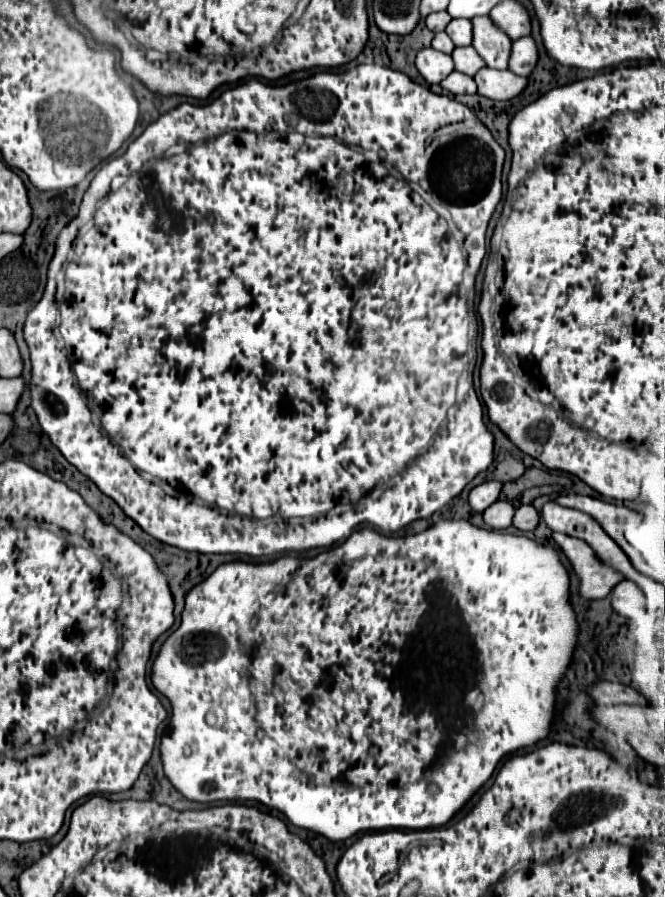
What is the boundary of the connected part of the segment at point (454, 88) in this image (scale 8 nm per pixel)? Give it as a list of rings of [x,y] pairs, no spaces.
[[[452,71],[446,79],[442,79],[440,87],[446,89],[446,91],[450,91],[450,93],[454,93],[454,95],[458,95],[458,93],[472,95],[472,93],[476,93],[474,79],[468,77],[468,75],[464,75],[464,73],[458,73],[458,71]]]

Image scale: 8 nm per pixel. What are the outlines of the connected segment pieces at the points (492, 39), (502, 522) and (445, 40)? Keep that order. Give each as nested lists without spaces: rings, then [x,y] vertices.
[[[474,17],[472,19],[472,47],[484,59],[484,63],[492,69],[506,69],[512,41],[508,35],[502,35],[492,23],[490,17]]]
[[[496,501],[492,503],[484,513],[484,523],[492,529],[506,529],[512,523],[512,515],[514,515],[514,507],[510,501]]]
[[[442,31],[442,33],[436,33],[434,39],[432,39],[432,47],[436,51],[442,51],[442,53],[452,53],[454,51],[454,43],[450,41],[450,37]]]

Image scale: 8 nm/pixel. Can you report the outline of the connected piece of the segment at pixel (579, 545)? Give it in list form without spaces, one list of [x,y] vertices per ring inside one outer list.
[[[552,533],[554,543],[562,549],[566,559],[570,561],[576,577],[578,577],[578,593],[582,599],[602,599],[606,597],[616,583],[620,583],[624,577],[618,575],[618,571],[610,567],[602,567],[598,559],[594,559],[594,553],[586,543],[580,539],[568,537],[564,533]]]

